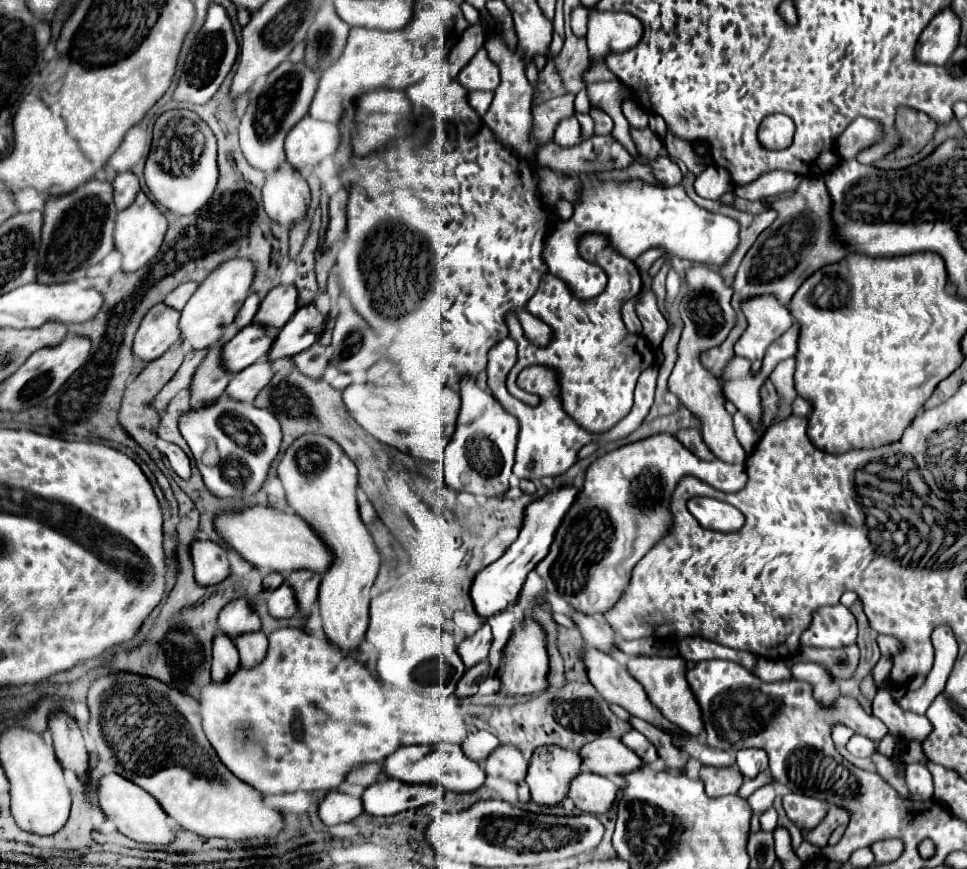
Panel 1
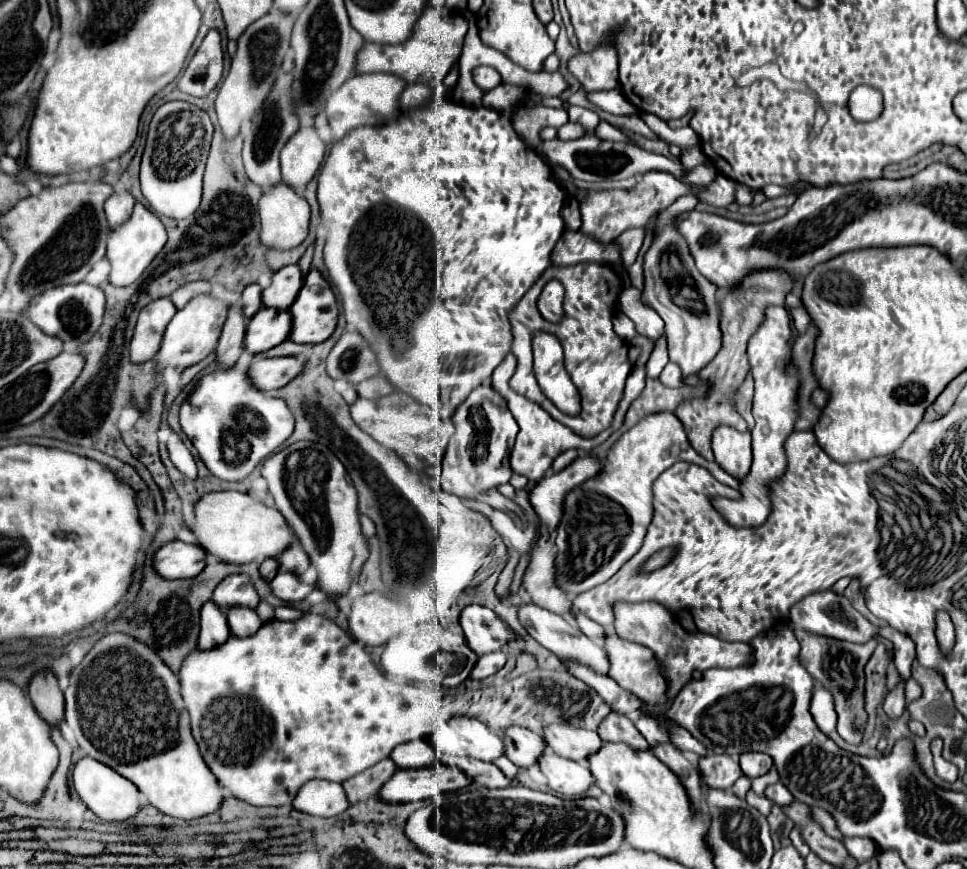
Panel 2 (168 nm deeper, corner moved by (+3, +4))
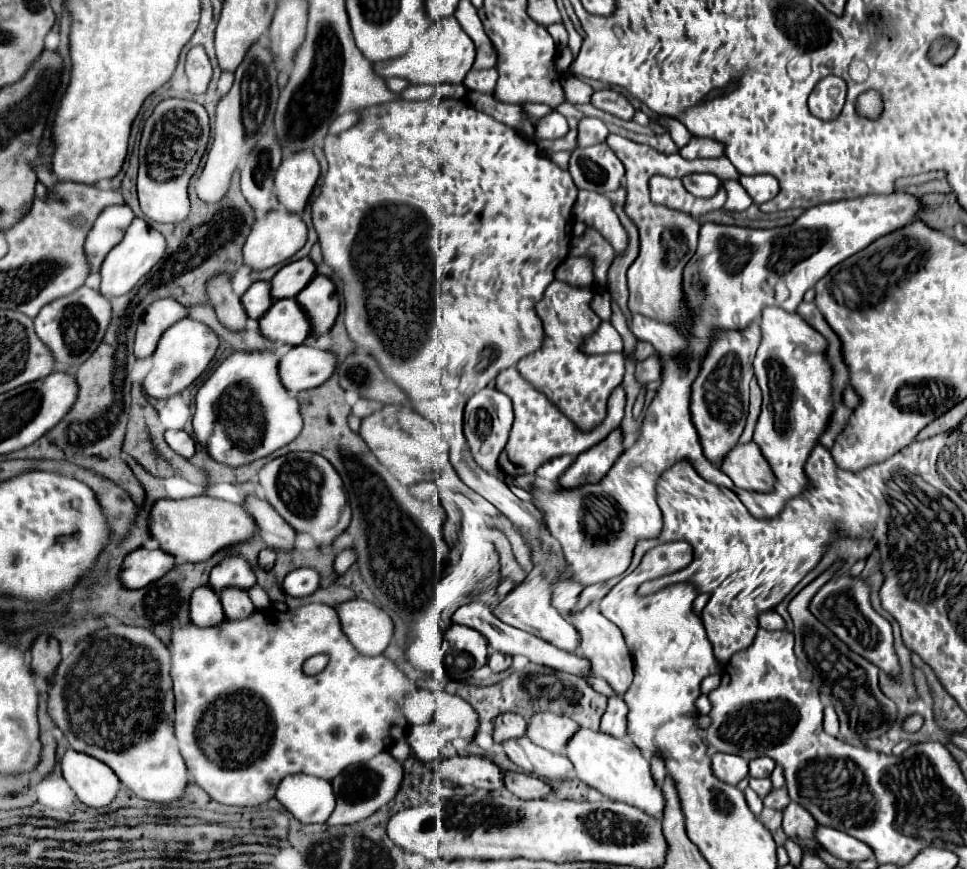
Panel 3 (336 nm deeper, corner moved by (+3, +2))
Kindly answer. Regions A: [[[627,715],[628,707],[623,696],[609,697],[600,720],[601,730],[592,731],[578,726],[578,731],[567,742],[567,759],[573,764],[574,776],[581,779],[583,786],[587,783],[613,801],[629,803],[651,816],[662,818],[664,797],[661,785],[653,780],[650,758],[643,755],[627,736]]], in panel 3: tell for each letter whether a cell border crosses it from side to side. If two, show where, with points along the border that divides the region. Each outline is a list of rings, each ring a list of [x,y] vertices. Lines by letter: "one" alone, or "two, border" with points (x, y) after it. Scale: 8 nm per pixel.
A: two, border (600, 731), (617, 737), (627, 737)

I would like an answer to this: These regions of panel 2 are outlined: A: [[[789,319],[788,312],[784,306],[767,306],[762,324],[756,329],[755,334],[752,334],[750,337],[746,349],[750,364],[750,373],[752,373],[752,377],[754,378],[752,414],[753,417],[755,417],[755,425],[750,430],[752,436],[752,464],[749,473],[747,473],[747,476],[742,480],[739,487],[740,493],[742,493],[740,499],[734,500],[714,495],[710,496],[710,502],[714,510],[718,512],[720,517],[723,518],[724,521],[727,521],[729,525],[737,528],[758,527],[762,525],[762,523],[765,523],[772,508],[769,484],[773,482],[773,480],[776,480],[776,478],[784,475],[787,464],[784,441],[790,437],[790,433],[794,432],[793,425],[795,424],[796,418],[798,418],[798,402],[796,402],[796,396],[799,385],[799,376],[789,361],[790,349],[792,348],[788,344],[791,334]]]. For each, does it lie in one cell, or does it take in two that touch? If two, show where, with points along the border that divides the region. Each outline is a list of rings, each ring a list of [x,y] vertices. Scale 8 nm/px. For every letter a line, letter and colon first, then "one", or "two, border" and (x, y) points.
A: one

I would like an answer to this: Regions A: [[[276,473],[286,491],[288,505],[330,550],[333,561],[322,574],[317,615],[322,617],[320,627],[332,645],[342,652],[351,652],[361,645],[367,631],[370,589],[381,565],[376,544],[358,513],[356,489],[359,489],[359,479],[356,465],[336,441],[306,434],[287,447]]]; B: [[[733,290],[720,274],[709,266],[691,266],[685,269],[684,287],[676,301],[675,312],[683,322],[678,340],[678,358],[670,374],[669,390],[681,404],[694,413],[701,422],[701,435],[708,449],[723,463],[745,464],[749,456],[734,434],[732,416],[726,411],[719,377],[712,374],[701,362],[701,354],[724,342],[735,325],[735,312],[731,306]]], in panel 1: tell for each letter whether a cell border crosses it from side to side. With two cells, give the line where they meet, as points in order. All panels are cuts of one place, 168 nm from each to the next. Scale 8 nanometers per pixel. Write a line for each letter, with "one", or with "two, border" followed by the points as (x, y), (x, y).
A: one
B: one

